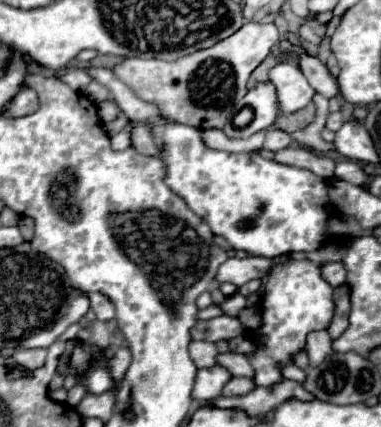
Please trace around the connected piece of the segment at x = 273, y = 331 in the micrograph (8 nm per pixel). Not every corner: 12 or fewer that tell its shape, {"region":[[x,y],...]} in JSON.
{"region":[[311,260],[275,266],[265,284],[257,386],[327,328],[333,288]]}

